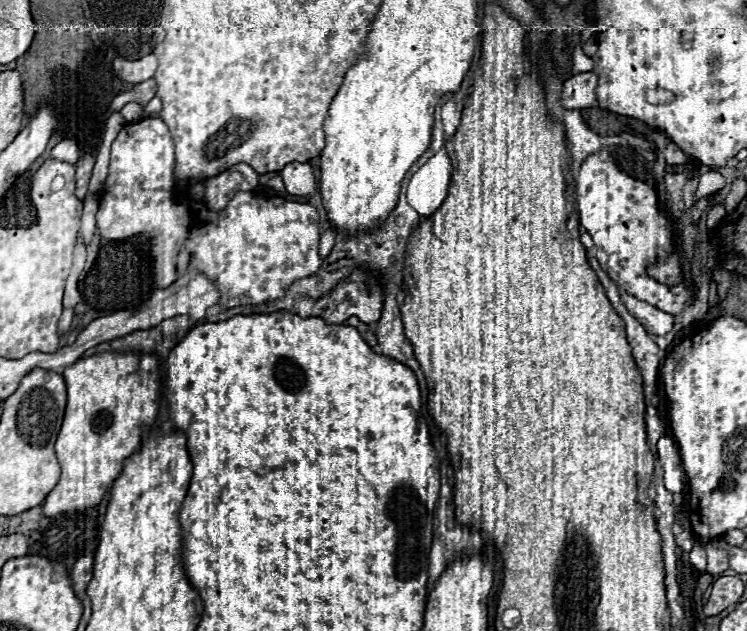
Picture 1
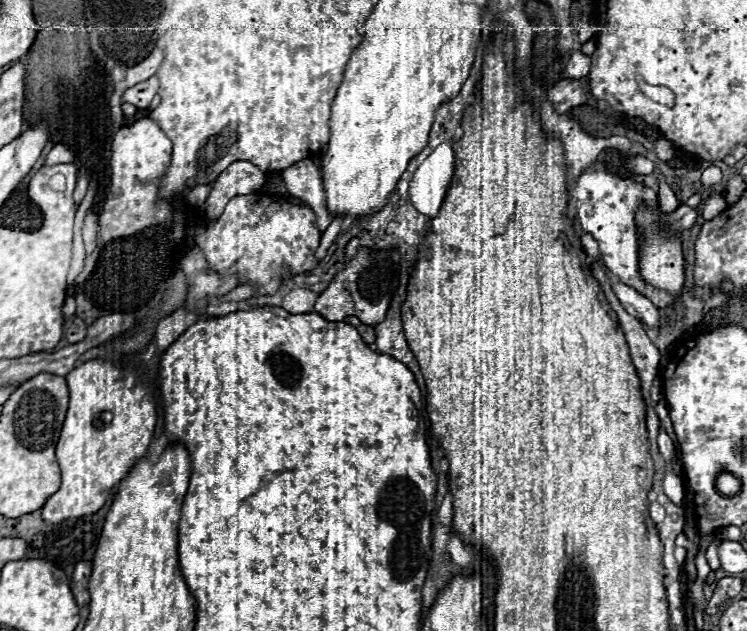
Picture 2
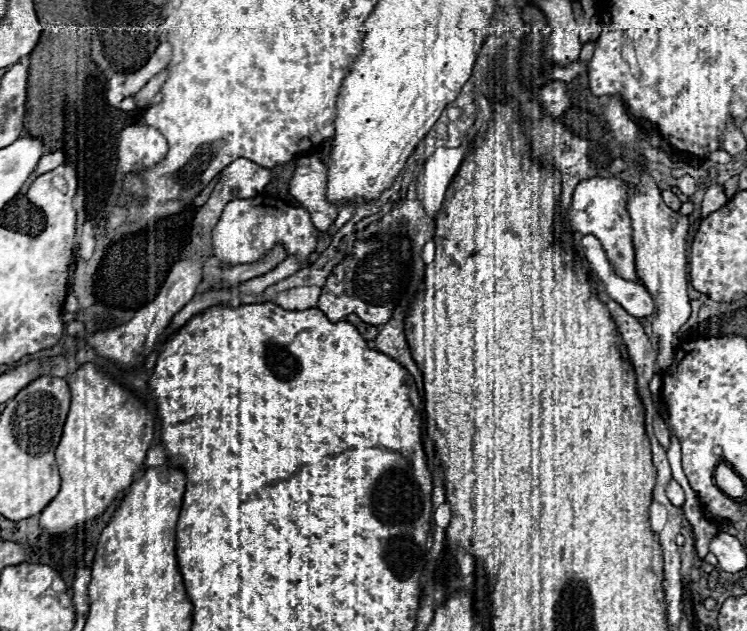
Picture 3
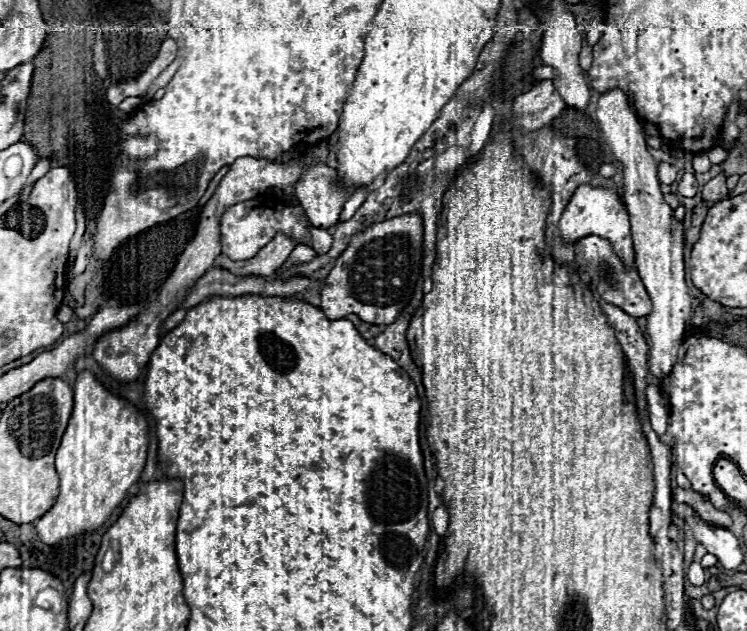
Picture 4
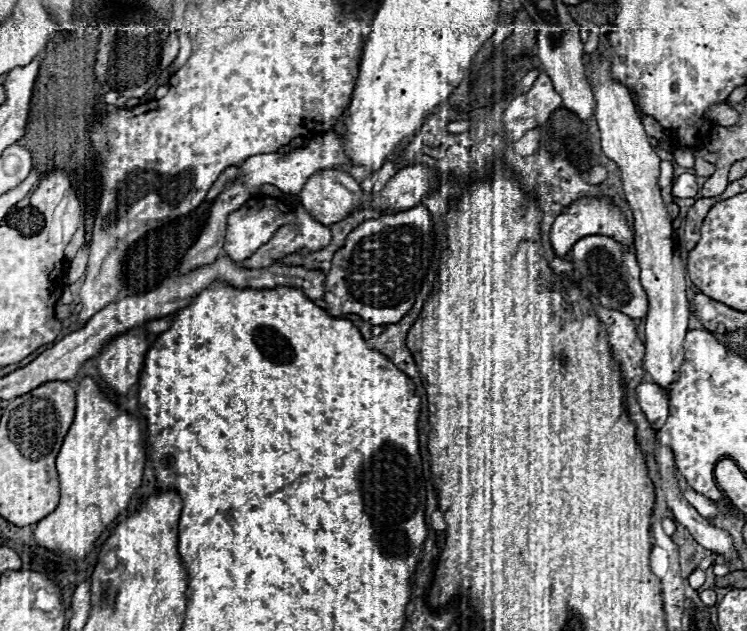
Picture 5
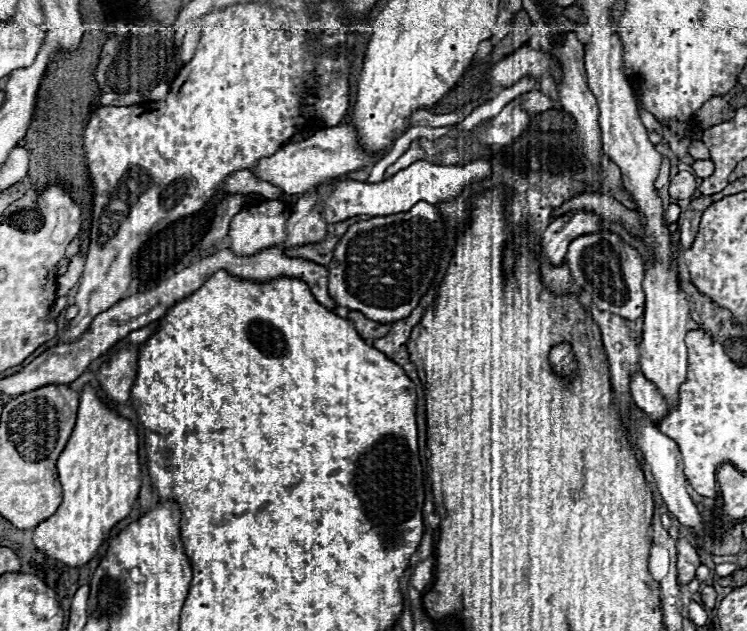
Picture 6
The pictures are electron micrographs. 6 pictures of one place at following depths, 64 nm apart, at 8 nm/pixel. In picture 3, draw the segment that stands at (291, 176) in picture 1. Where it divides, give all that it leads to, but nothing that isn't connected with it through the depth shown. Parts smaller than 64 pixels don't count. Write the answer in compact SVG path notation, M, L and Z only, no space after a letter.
M304 156L296 162L290 178L290 194L310 212L314 226L326 232L336 220L338 208L326 200L326 164L316 156Z

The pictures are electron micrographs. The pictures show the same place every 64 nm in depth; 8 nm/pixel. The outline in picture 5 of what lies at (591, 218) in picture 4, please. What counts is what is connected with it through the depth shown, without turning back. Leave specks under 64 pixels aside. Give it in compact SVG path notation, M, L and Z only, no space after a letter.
M580 194L558 218L556 222L552 224L552 230L550 230L550 242L552 242L552 248L558 256L564 256L572 244L582 238L582 236L588 236L588 234L604 234L604 236L612 236L618 244L622 244L624 252L630 250L632 246L632 230L626 222L626 216L622 214L622 210L618 206L614 206L614 200L608 198L608 196L586 196L586 194Z

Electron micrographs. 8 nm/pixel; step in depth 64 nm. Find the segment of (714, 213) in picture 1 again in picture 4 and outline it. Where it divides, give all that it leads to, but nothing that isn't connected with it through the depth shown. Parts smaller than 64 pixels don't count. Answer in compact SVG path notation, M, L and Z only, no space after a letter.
M720 174L716 178L712 178L704 190L702 190L702 198L706 202L706 206L710 208L712 204L718 204L720 200L726 200L728 198L728 188L726 188L726 178Z

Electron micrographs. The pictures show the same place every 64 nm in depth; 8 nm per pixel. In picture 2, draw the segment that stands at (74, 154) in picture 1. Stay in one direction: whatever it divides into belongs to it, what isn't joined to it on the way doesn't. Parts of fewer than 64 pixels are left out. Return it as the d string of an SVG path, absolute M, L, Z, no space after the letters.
M56 144L50 154L44 160L44 166L54 166L54 164L68 164L74 162L74 152L68 148L68 144Z

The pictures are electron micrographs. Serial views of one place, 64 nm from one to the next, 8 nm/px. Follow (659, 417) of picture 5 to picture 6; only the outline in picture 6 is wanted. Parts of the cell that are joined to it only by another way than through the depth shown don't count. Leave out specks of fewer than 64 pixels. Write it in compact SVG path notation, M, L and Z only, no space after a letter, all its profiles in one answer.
M634 374L632 382L630 382L630 392L638 404L638 408L656 424L660 424L666 418L668 406L666 400L662 398L662 394L658 392L658 388L648 382L642 374Z

